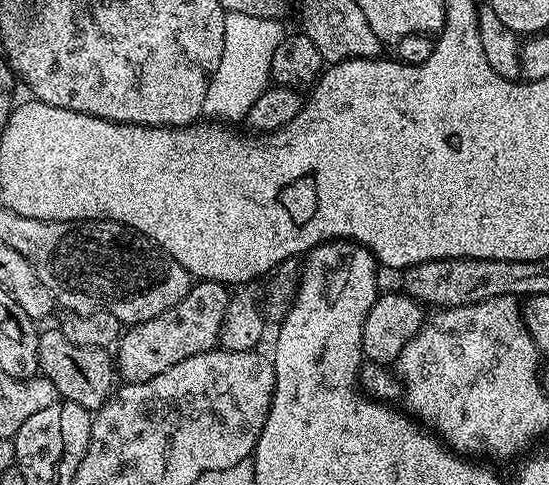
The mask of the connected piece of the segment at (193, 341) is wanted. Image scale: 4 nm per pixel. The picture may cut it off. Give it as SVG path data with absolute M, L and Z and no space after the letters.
M199 280L171 310L155 318L155 326L147 326L144 322L128 325L120 333L113 350L113 365L118 377L127 384L153 380L153 376L161 376L165 368L173 368L173 364L181 364L181 360L189 360L189 356L216 349L221 320L225 320L225 308L229 308L231 295L232 291L222 282Z

